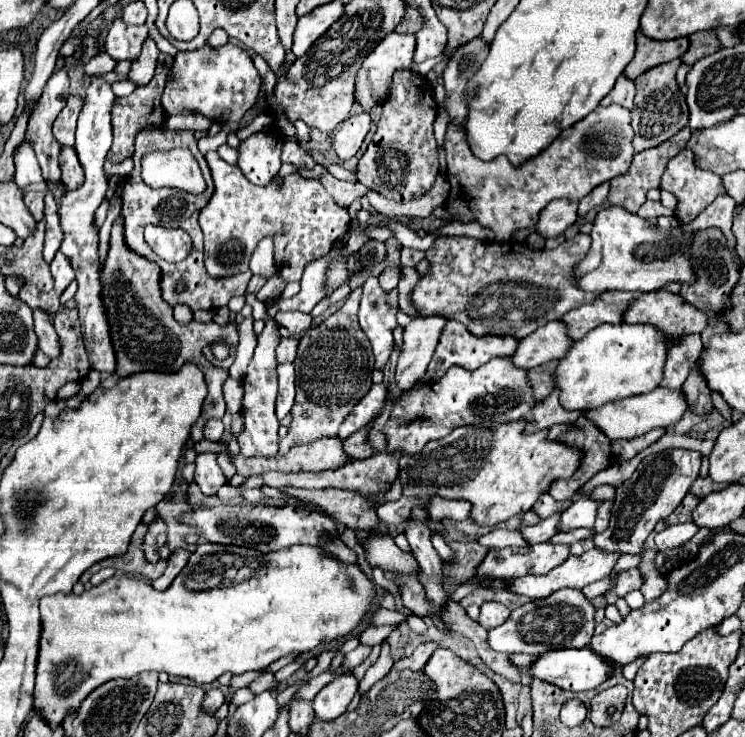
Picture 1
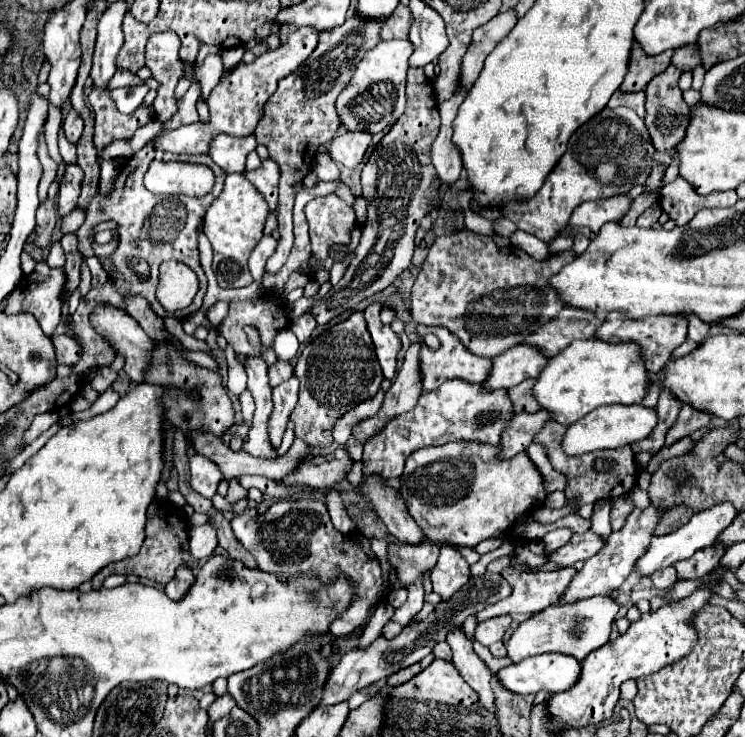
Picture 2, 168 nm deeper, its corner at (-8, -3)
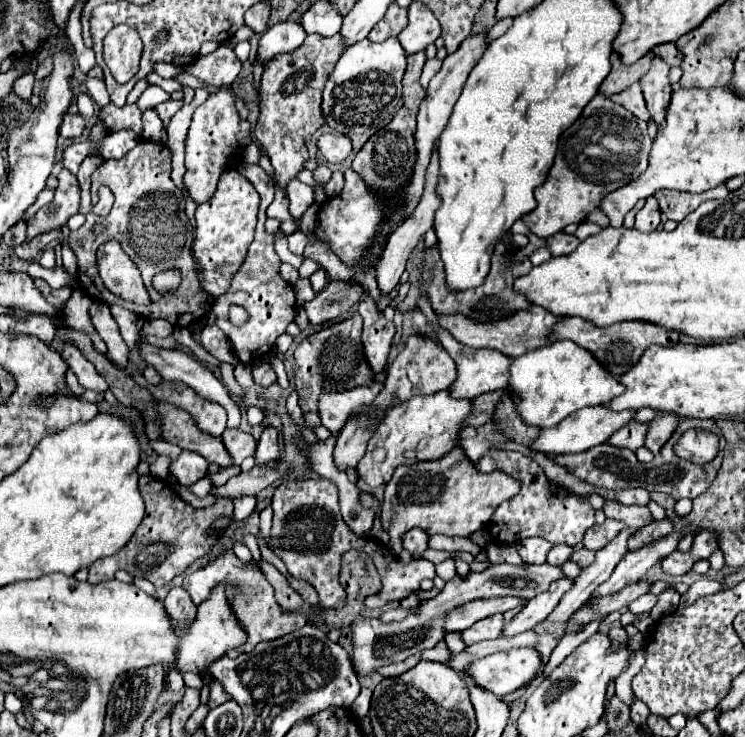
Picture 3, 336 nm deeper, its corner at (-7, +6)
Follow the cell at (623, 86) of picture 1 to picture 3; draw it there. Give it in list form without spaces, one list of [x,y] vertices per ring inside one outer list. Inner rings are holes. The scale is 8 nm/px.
[[[632,84],[630,88],[626,88],[624,92],[618,92],[610,98],[612,102],[616,104],[622,104],[628,112],[632,112],[636,118],[640,120],[650,120],[650,114],[646,110],[646,102],[644,102],[644,96],[642,96],[642,90],[640,90],[640,84]]]

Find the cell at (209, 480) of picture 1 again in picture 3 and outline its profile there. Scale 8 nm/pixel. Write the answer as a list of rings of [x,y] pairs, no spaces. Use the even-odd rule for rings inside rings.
[[[180,452],[176,460],[170,464],[170,474],[178,480],[182,486],[192,486],[200,478],[204,478],[208,472],[208,462],[202,456],[196,456],[194,452]]]

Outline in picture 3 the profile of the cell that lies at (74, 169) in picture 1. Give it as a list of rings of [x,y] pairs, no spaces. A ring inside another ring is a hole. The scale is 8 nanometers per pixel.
[[[66,168],[58,174],[58,188],[56,188],[56,196],[54,200],[40,208],[26,224],[26,242],[30,242],[32,238],[36,238],[38,234],[62,228],[70,216],[78,214],[80,208],[80,186],[74,174],[70,174]]]

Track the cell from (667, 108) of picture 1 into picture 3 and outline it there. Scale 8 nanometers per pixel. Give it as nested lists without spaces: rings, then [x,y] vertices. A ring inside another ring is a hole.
[[[656,56],[652,60],[650,70],[640,80],[646,106],[648,106],[648,110],[652,114],[652,120],[656,124],[662,124],[664,122],[664,110],[666,110],[668,100],[670,100],[670,94],[672,94],[668,72],[670,72],[670,66],[664,64],[662,60],[658,60],[658,56]]]

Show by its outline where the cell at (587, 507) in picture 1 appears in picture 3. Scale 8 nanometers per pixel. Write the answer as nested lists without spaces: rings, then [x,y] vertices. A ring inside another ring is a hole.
[[[528,538],[518,544],[518,554],[524,564],[544,564],[550,548],[552,548],[552,544],[548,544],[546,540]]]

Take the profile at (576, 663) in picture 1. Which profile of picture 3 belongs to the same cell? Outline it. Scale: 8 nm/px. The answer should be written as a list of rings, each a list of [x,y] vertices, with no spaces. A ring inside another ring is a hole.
[[[514,648],[490,654],[472,662],[466,668],[472,684],[496,694],[506,696],[516,688],[530,682],[540,666],[540,656],[532,648]]]

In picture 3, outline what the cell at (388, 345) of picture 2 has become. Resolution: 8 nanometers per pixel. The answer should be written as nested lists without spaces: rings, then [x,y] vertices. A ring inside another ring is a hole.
[[[364,298],[360,302],[360,316],[364,318],[364,330],[362,330],[364,358],[370,370],[378,374],[384,370],[390,352],[390,342],[396,330],[390,320],[386,320],[382,314],[376,312],[376,304],[372,298]]]

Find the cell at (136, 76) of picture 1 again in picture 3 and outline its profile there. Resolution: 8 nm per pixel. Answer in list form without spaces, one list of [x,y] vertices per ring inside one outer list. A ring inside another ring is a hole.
[[[168,100],[168,102],[160,104],[160,106],[156,106],[158,116],[160,116],[160,120],[164,122],[164,126],[168,126],[168,124],[170,124],[172,116],[174,116],[182,106],[184,106],[184,102],[176,102],[176,100]]]

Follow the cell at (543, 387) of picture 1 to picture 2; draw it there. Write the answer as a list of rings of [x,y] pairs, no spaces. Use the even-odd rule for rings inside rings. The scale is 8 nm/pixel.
[[[527,379],[521,385],[515,385],[513,389],[509,389],[509,395],[511,395],[511,401],[513,401],[517,413],[523,413],[523,411],[537,413],[541,409],[541,405],[537,403],[537,399],[533,395],[533,385],[535,385],[535,379]]]

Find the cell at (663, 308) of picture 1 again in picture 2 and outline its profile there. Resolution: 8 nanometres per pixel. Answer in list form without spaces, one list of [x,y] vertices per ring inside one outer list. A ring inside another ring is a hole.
[[[609,313],[601,329],[597,331],[597,337],[603,337],[603,341],[611,341],[611,343],[637,341],[643,347],[645,361],[651,375],[655,375],[657,369],[661,369],[661,365],[669,361],[669,355],[673,353],[673,349],[677,349],[685,341],[687,337],[685,331],[687,331],[687,319],[679,313],[677,315],[651,315],[645,319],[627,319],[623,313]]]

